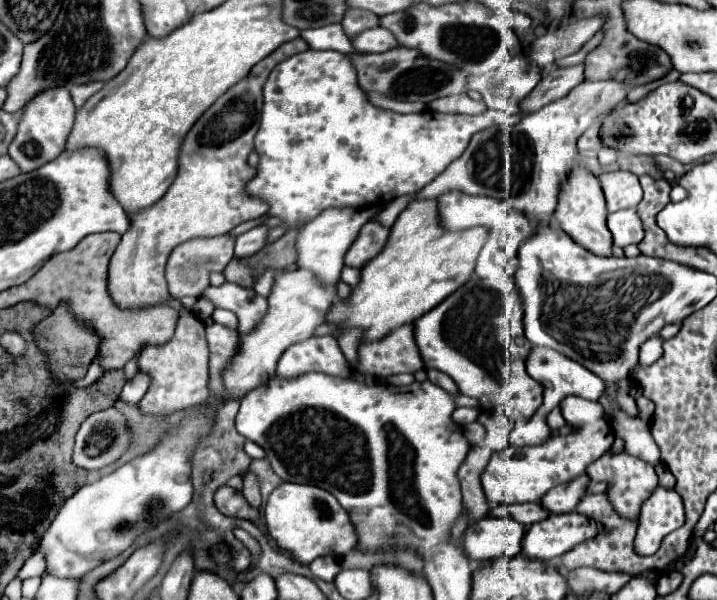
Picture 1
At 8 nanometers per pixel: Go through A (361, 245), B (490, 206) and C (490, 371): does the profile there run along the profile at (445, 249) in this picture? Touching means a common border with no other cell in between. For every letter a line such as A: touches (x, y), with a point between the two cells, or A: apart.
A: touches (381, 250)
B: touches (452, 229)
C: touches (444, 298)

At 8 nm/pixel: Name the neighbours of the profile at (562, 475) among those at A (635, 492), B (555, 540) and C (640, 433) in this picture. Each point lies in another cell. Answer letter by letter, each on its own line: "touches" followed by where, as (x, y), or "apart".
A: touches (596, 459)
B: apart
C: touches (613, 429)

